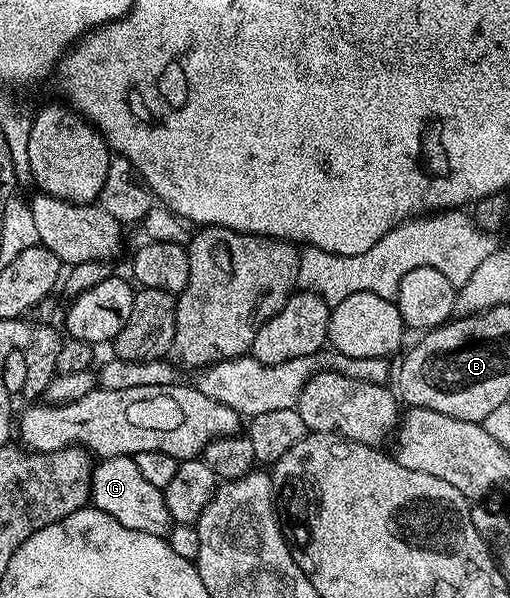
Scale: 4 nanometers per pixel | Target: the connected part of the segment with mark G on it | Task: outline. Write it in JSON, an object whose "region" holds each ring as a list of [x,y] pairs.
{"region":[[[134,457],[104,458],[91,471],[90,505],[101,512],[109,512],[113,520],[133,528],[136,535],[150,536],[160,540],[166,539],[172,530],[173,523],[169,508],[165,508],[163,491],[157,489],[137,469]]]}

